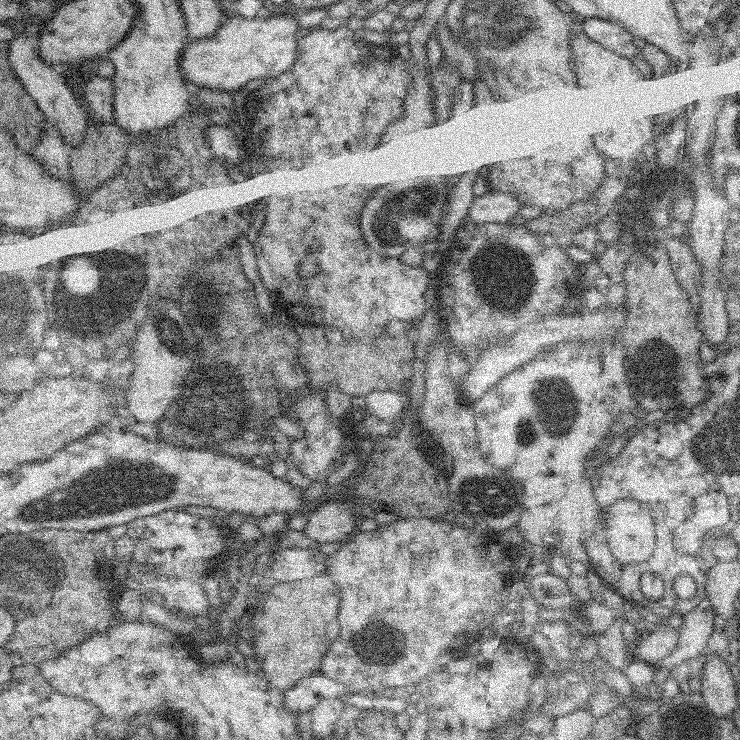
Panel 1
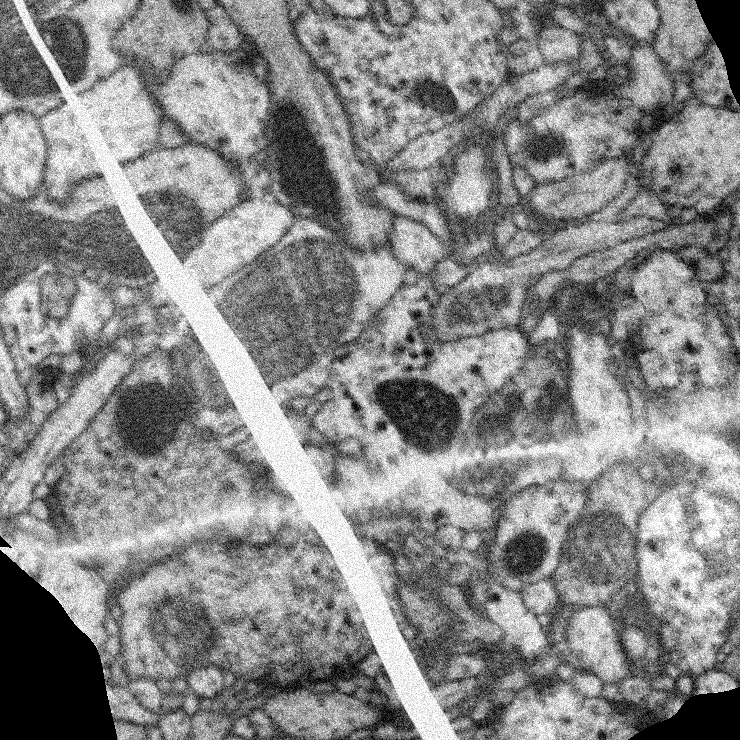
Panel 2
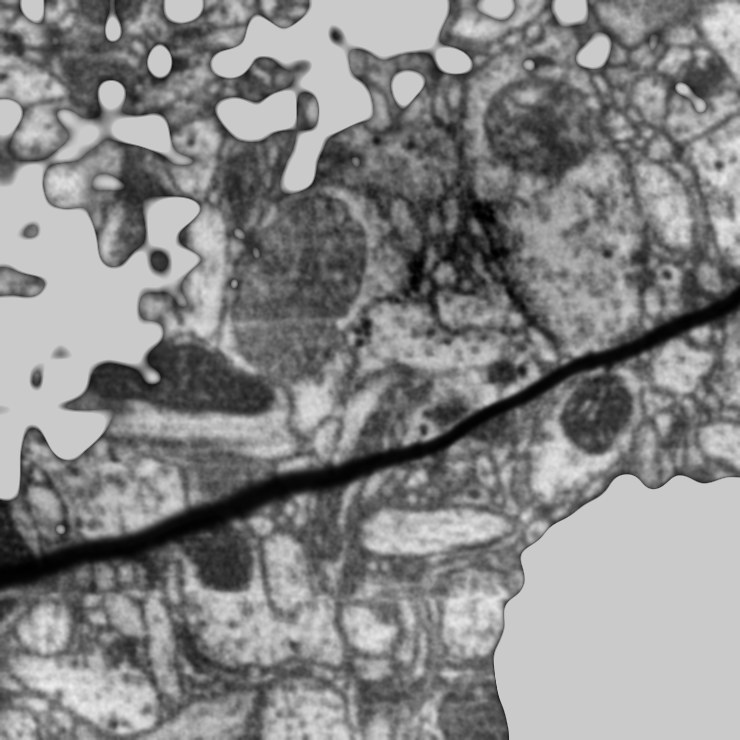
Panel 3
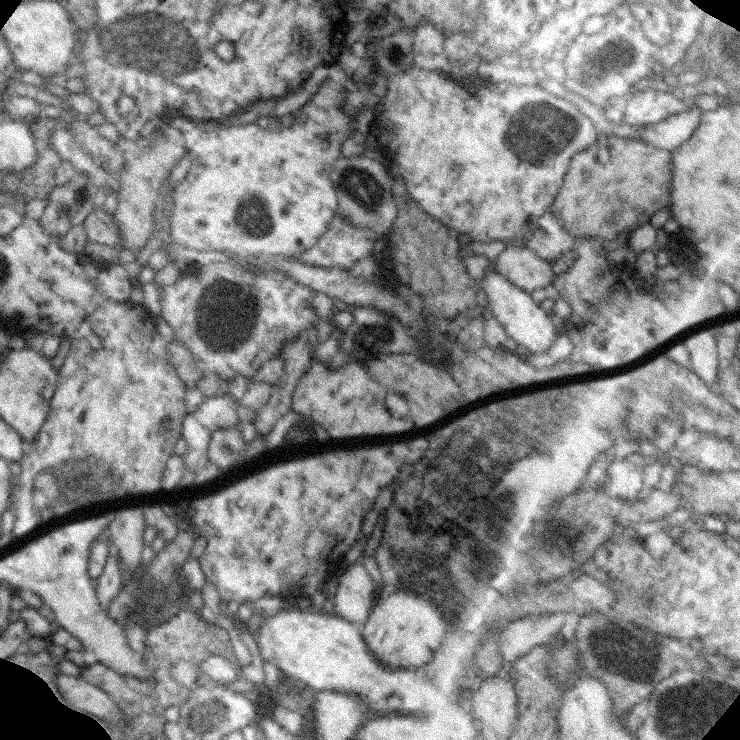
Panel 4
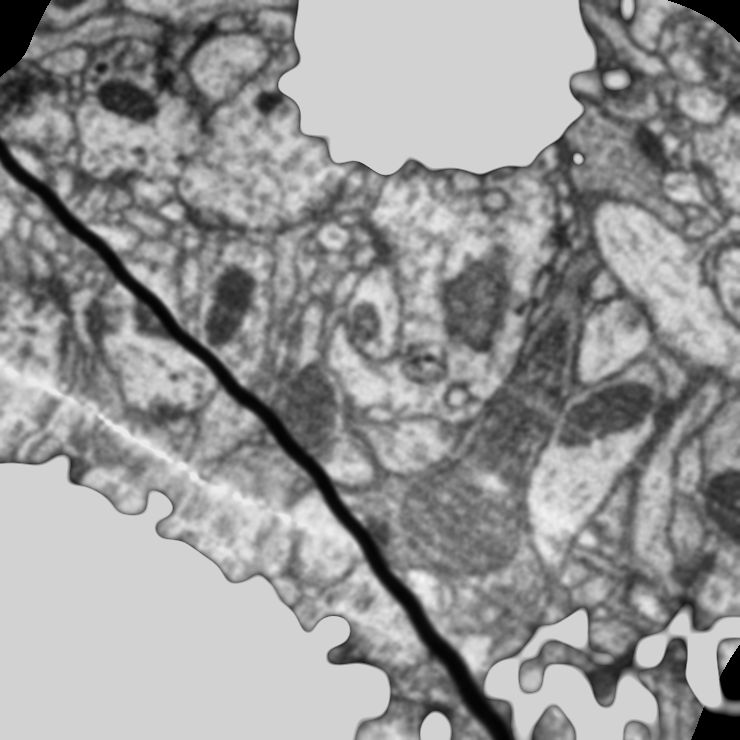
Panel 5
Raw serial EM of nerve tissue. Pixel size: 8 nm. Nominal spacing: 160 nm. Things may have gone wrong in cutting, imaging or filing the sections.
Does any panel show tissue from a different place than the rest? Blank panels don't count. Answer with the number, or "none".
none

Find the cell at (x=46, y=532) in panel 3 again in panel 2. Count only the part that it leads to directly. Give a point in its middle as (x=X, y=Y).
(x=344, y=0)

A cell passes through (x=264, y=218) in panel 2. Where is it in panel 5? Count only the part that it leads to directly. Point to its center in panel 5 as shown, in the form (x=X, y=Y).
(x=612, y=336)

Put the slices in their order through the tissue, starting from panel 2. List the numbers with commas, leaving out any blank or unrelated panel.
2, 3, 5, 4, 1

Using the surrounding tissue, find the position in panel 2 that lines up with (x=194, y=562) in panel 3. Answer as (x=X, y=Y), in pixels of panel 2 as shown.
(x=530, y=121)

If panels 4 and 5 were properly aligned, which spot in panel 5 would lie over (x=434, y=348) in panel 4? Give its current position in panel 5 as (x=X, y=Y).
(x=346, y=462)

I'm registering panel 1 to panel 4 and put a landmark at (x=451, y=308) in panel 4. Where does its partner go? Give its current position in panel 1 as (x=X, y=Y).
(x=348, y=463)

